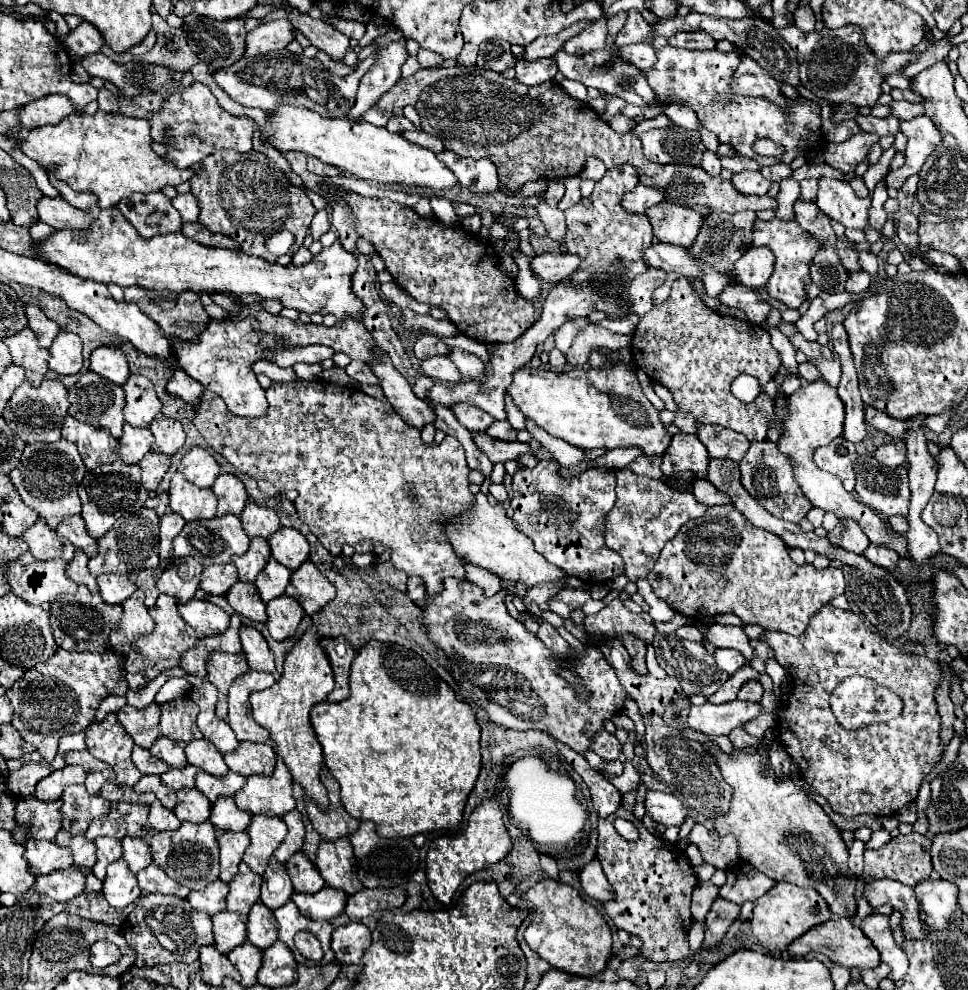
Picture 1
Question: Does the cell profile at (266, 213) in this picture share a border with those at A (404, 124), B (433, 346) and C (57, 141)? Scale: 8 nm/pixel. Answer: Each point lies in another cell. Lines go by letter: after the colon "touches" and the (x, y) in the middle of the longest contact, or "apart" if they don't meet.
A: apart
B: apart
C: touches (193, 174)

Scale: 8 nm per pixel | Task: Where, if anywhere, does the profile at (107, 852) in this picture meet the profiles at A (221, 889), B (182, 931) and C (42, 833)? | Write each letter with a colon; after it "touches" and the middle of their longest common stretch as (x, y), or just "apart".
A: apart
B: apart
C: apart

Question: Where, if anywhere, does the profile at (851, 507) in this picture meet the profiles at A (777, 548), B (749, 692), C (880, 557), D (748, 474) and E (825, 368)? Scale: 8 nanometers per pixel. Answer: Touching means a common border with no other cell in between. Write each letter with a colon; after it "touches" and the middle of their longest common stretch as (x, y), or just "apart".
A: apart
B: apart
C: touches (887, 547)
D: touches (793, 473)
E: touches (829, 383)

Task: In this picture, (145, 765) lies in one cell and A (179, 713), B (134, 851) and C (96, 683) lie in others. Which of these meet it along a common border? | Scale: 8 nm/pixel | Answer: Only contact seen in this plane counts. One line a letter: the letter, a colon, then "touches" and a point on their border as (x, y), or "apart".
A: apart
B: apart
C: apart

